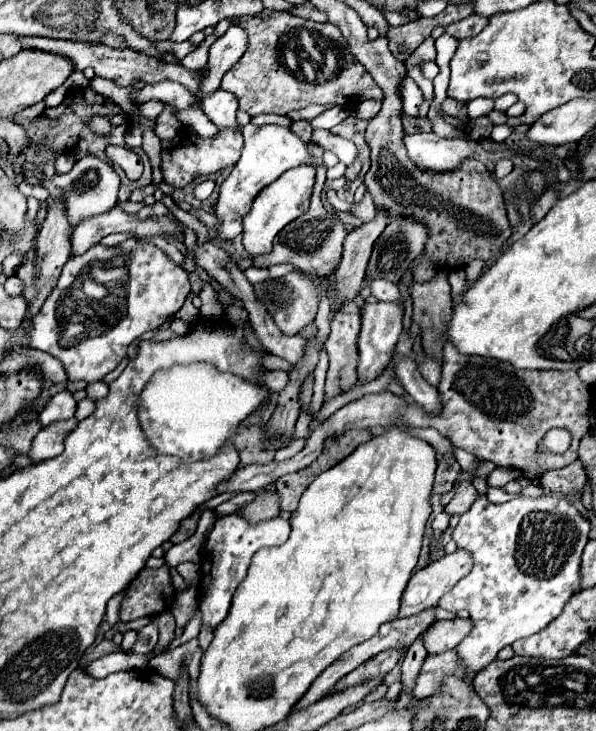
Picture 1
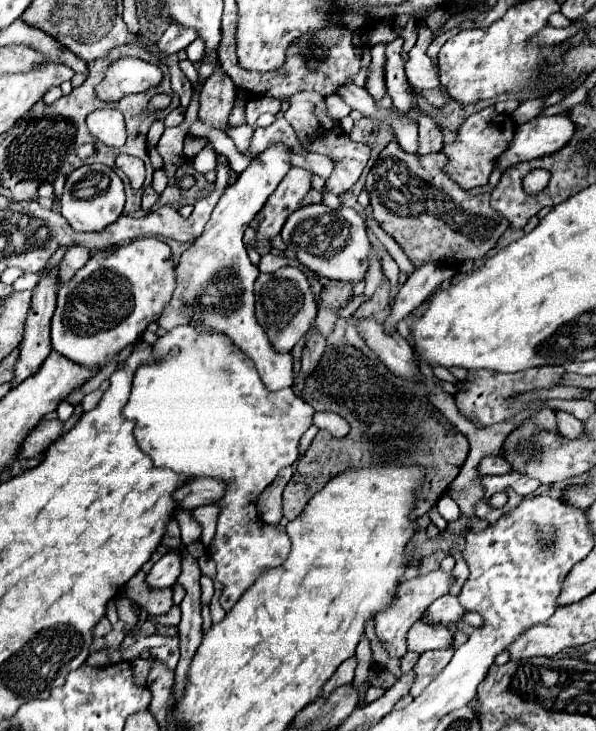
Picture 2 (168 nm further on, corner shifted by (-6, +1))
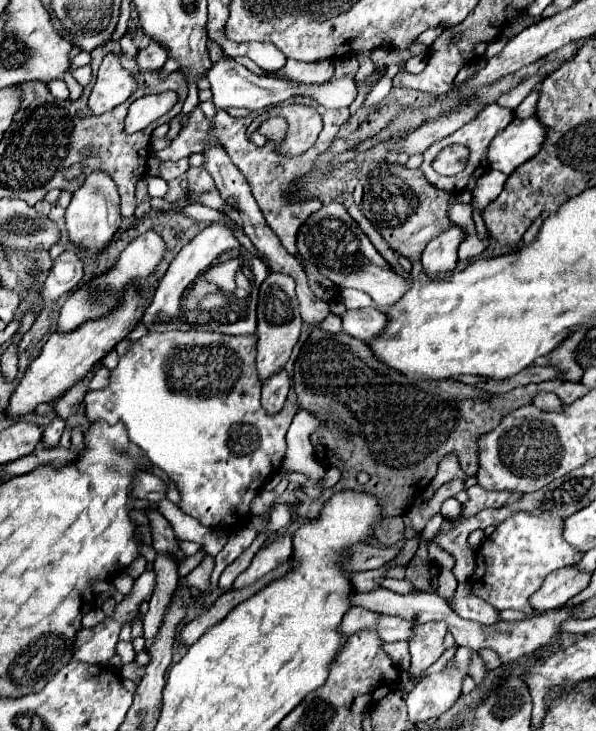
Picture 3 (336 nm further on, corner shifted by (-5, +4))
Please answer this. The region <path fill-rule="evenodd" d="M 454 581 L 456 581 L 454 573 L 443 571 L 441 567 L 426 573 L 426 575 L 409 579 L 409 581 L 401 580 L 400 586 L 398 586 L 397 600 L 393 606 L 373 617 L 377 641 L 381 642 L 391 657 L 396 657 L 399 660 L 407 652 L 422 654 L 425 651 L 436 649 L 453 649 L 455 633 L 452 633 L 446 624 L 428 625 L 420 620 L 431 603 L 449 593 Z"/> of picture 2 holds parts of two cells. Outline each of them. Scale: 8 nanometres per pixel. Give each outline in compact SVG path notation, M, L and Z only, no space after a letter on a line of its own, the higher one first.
M441 567L426 573L426 575L419 575L409 579L409 581L401 580L400 586L398 586L397 600L393 606L373 617L377 641L381 642L383 648L391 657L396 657L398 660L404 657L404 654L407 653L406 635L408 630L412 628L414 623L421 620L421 617L425 615L424 611L428 610L431 603L449 593L454 581L456 581L454 573L452 571L443 571Z
M419 621L406 635L407 652L422 654L436 649L453 649L454 635L446 624L428 625Z

